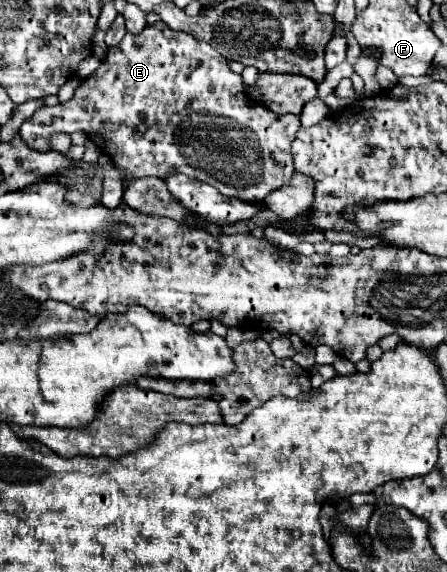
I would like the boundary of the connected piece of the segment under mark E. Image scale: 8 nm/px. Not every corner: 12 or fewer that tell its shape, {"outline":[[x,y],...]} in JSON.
{"outline":[[127,33],[19,133],[83,131],[127,179],[257,205],[301,121],[209,43]]}

